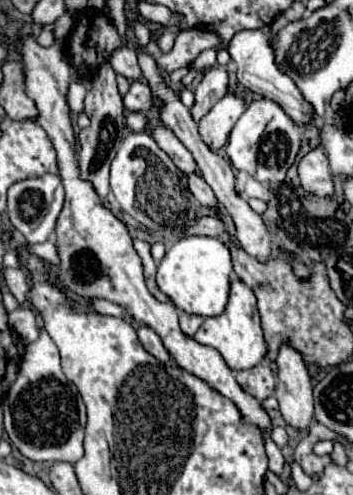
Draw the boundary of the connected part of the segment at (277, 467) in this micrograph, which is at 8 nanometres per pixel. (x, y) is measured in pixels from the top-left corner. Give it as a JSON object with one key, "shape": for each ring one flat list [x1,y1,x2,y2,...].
{"shape":[[270,431,266,433,266,455,270,459,270,471,276,473,278,477,284,473,284,457,282,457,282,451,276,447,276,443,272,441,270,437]]}

